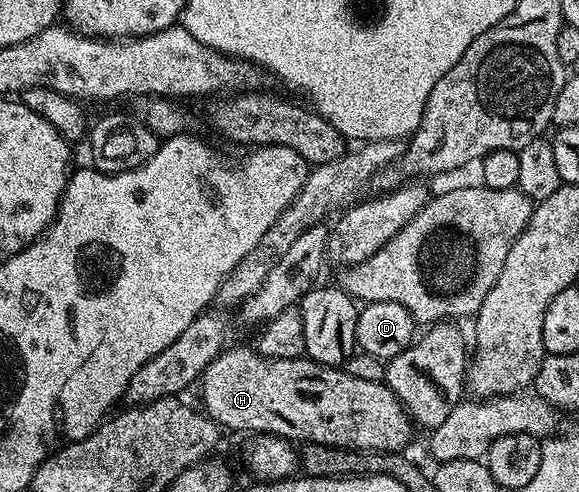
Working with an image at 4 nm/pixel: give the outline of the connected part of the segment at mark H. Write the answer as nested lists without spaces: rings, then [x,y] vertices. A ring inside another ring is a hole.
[[[227,346],[219,357],[209,362],[209,366],[201,374],[197,388],[203,391],[202,407],[206,415],[216,425],[224,424],[235,432],[281,436],[292,442],[324,444],[334,448],[360,448],[366,452],[403,452],[411,440],[413,421],[403,403],[386,383],[365,382],[365,378],[353,378],[353,374],[342,367],[319,364],[315,360],[269,360],[260,356],[254,347]]]

